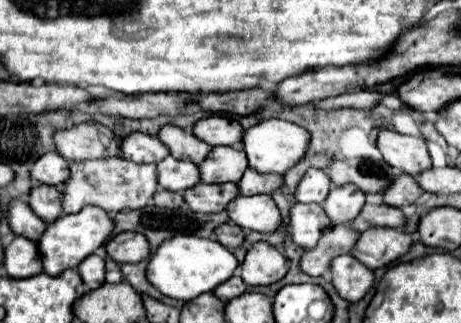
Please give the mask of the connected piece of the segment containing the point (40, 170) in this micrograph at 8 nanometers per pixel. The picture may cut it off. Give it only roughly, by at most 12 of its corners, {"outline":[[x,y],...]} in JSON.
{"outline":[[58,152],[36,160],[32,178],[60,186],[68,180],[68,160]]}

